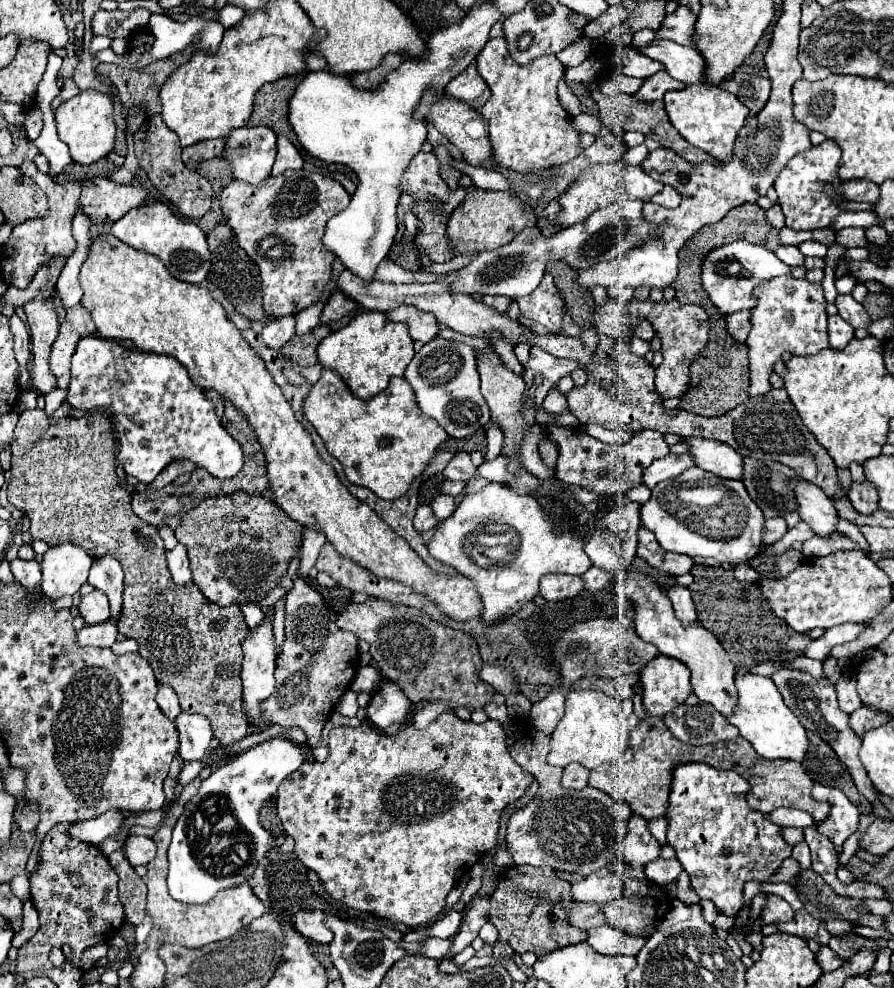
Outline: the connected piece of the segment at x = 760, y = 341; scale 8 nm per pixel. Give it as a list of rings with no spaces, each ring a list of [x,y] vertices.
[[[776,278],[768,286],[756,290],[756,308],[752,308],[752,330],[748,336],[750,348],[750,388],[748,396],[762,396],[770,390],[768,376],[782,352],[796,356],[810,356],[828,348],[826,330],[826,300],[820,282],[806,282],[798,278]]]

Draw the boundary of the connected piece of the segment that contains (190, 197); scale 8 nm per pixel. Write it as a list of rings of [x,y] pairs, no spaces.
[[[160,116],[148,118],[140,130],[134,134],[134,146],[136,146],[136,158],[140,166],[146,170],[148,180],[154,184],[154,188],[172,202],[172,206],[190,220],[202,218],[212,204],[212,184],[202,178],[198,172],[188,170],[180,158],[180,142],[176,138],[176,132],[172,132]]]

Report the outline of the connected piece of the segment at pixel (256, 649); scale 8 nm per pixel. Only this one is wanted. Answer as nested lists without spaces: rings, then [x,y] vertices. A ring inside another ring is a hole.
[[[264,616],[262,624],[248,630],[244,642],[242,684],[244,684],[244,710],[250,724],[260,724],[260,702],[274,690],[276,668],[276,642],[272,634],[272,620]]]

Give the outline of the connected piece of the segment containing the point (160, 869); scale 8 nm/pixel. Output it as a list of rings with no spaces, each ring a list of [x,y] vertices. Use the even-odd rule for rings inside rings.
[[[194,778],[190,784],[184,786],[182,794],[170,804],[160,830],[152,838],[156,842],[156,846],[158,846],[156,858],[148,862],[148,874],[142,878],[144,884],[148,886],[146,912],[152,916],[152,924],[156,928],[164,930],[162,942],[164,944],[180,944],[180,946],[186,946],[186,948],[200,948],[200,946],[206,946],[210,942],[218,942],[218,940],[230,938],[240,928],[248,926],[252,920],[260,918],[266,912],[264,902],[252,892],[252,888],[246,882],[236,886],[236,888],[222,890],[220,894],[216,894],[216,898],[212,902],[208,902],[208,906],[184,906],[182,902],[176,902],[174,898],[170,898],[168,888],[166,888],[166,862],[168,862],[166,852],[168,852],[168,844],[172,840],[172,828],[174,828],[176,820],[180,818],[184,804],[198,792],[198,788],[200,788],[200,778]]]

